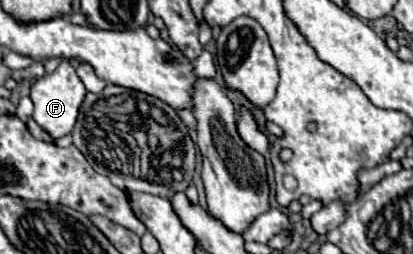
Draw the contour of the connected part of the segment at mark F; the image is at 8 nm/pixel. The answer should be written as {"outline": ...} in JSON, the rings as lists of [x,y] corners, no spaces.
{"outline":[[[63,60],[59,64],[59,68],[51,74],[45,74],[41,78],[37,78],[31,86],[31,100],[33,100],[33,120],[45,130],[49,132],[55,140],[71,134],[77,114],[79,114],[79,106],[83,104],[85,98],[85,86],[81,84],[81,78],[75,72],[75,66],[71,60]]]}

